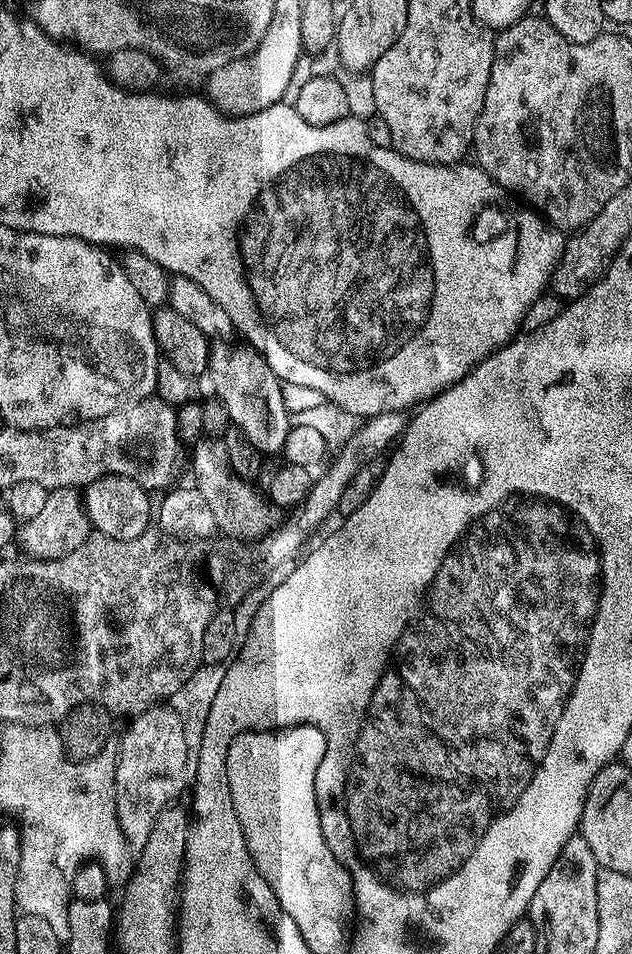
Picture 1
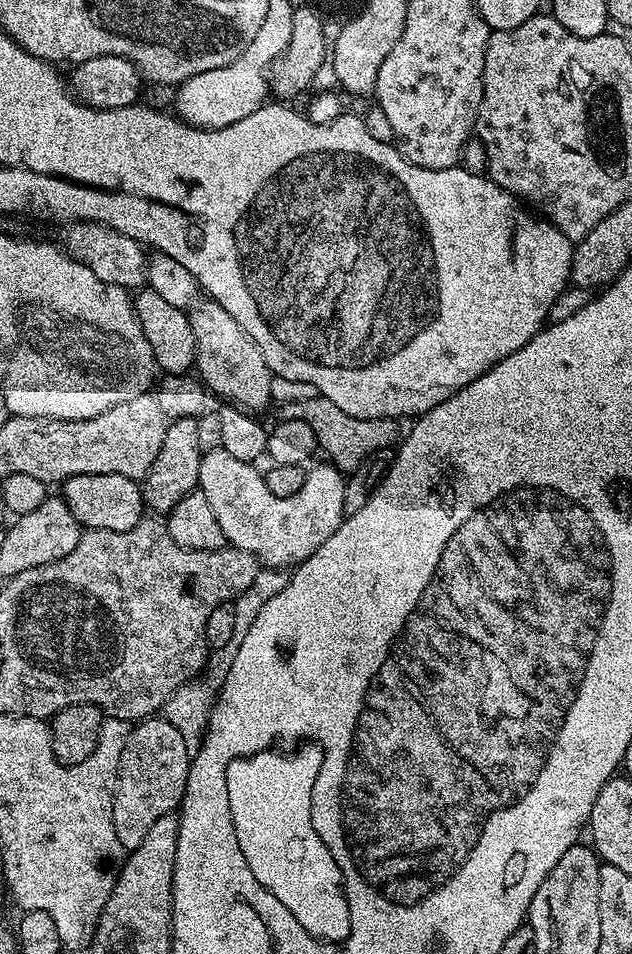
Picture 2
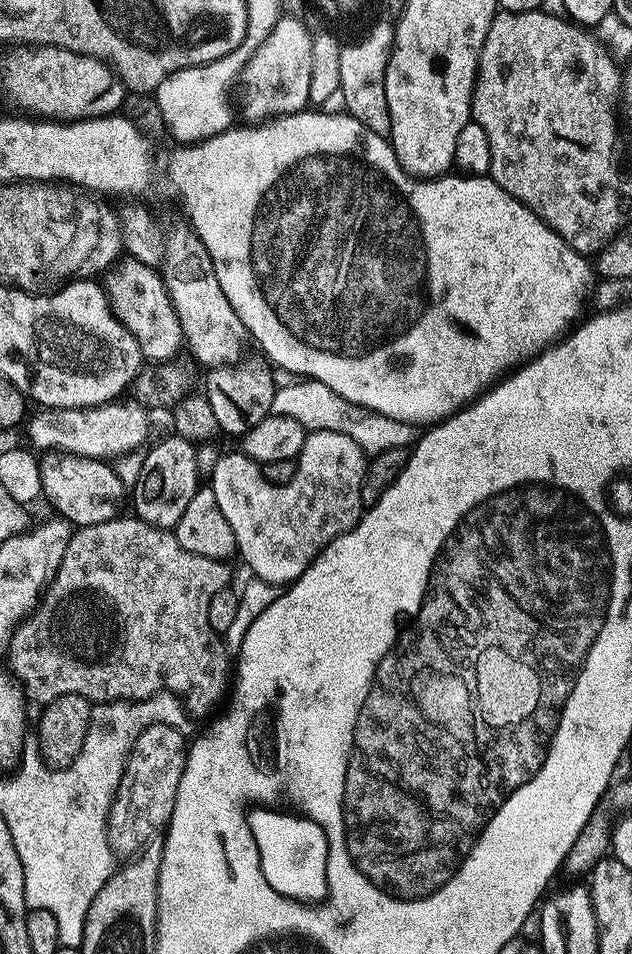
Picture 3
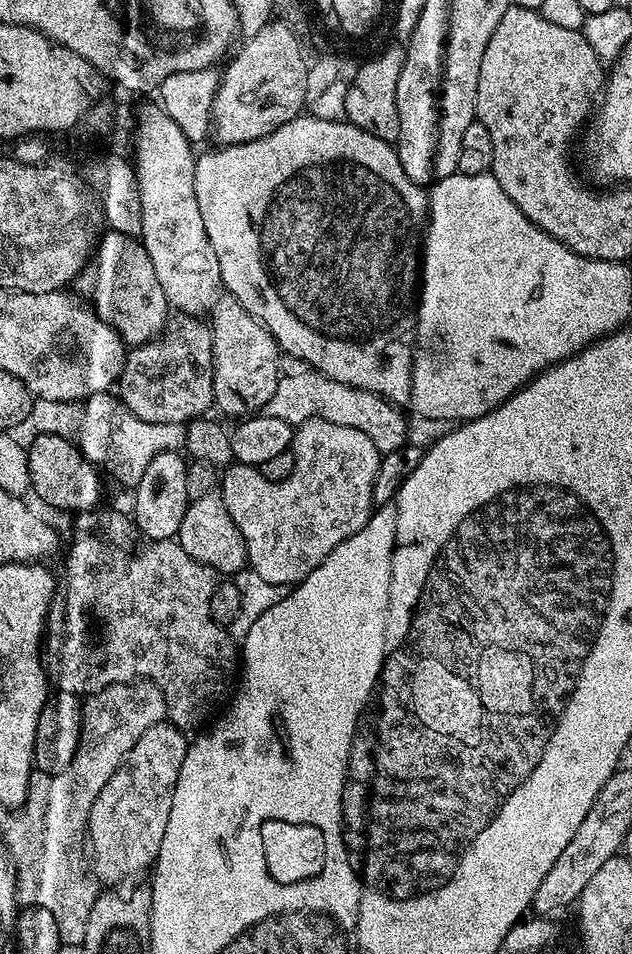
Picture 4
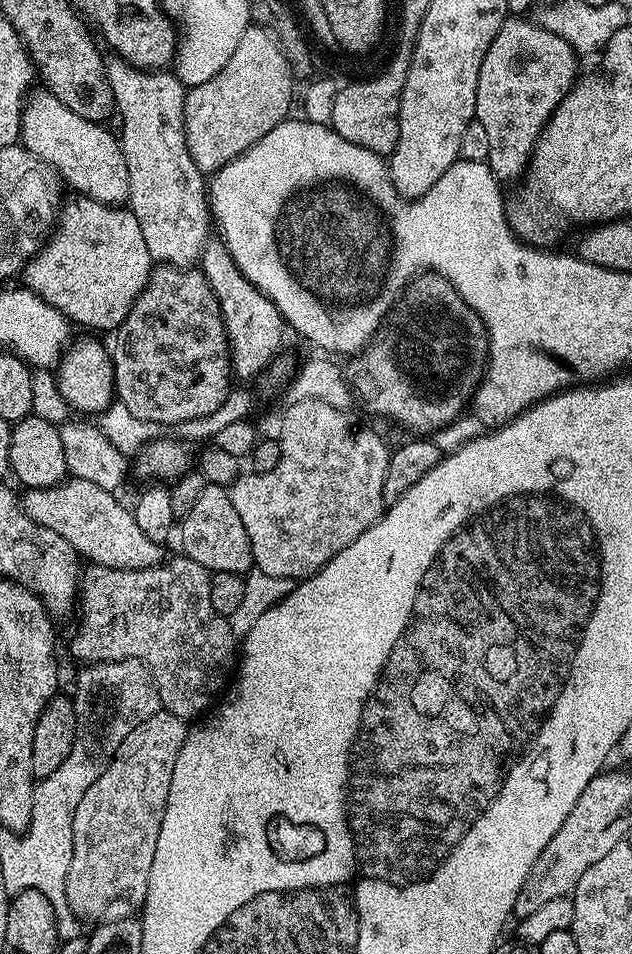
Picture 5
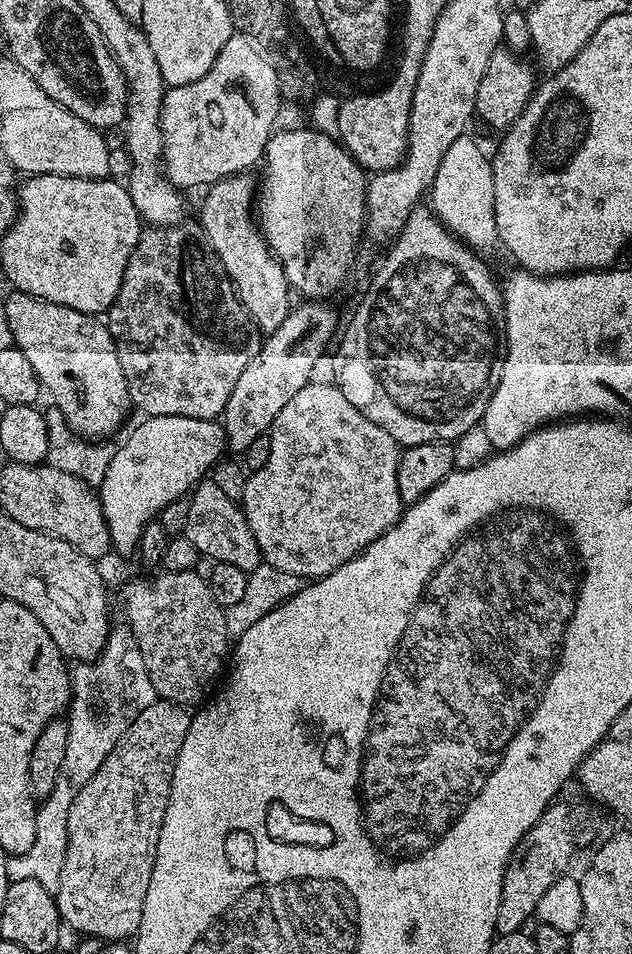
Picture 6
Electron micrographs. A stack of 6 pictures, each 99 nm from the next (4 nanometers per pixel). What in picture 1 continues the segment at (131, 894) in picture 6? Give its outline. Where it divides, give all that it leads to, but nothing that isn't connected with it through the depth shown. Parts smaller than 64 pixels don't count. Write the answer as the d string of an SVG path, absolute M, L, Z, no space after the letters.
M170 706L147 708L141 716L131 717L124 737L118 740L116 754L116 809L118 826L126 838L129 849L146 846L154 820L168 805L179 801L184 787L189 787L188 747L182 718Z

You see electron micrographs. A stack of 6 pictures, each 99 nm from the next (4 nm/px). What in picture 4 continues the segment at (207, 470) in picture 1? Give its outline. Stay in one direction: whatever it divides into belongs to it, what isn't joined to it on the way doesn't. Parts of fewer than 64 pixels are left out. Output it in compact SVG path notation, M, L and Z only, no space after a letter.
M317 418L295 429L290 451L294 454L294 470L288 480L275 484L262 478L259 467L236 462L223 473L218 491L226 502L226 510L230 510L230 518L234 518L234 526L238 526L246 542L248 564L254 575L266 582L295 586L306 579L342 541L358 534L358 530L366 526L374 511L372 491L381 452L362 430Z

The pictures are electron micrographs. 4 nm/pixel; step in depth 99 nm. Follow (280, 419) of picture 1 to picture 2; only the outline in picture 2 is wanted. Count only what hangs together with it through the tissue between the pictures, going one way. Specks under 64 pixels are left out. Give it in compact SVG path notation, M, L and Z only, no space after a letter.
M211 298L205 301L205 304L197 303L190 312L196 339L195 371L200 371L199 379L209 393L217 392L222 399L228 400L224 402L229 405L252 414L260 414L272 400L273 375L268 369L266 358L250 338L250 334L246 334L246 330L242 330L242 326L238 326L238 322L230 318L230 314L226 314L224 307Z

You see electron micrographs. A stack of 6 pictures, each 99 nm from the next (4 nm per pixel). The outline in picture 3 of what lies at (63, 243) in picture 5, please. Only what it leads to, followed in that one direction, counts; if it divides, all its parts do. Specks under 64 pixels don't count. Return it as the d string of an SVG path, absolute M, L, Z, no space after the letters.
M131 258L123 259L115 270L107 273L106 291L112 313L116 315L118 322L122 322L122 326L126 326L126 330L130 330L130 334L134 334L145 361L172 362L168 360L174 359L180 348L182 352L185 347L182 326L170 302L170 294L164 284L163 275L160 275L157 269Z

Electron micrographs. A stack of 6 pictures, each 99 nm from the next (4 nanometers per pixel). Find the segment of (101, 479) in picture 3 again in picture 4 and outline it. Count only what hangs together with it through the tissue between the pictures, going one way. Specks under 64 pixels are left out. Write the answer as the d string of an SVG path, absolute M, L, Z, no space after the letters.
M56 434L32 436L26 451L31 491L44 504L60 512L88 512L100 500L100 476L97 466L88 461L76 445Z

